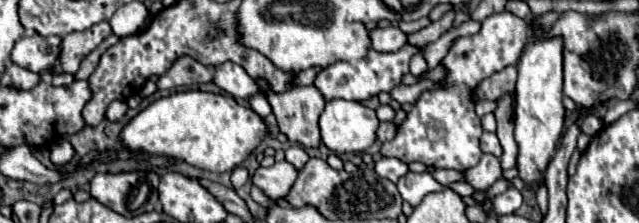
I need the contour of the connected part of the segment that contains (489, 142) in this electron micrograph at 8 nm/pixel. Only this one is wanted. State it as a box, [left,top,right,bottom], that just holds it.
[481,133,503,157]

